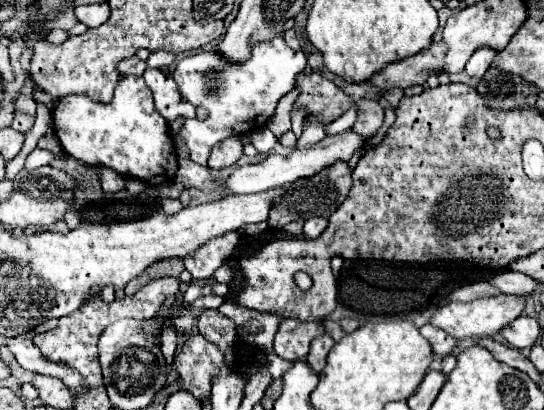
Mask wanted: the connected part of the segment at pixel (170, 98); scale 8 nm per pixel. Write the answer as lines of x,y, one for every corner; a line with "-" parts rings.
146,68
144,80
154,94
156,110
168,122
174,122
176,118
186,118
188,114
194,114
194,106
188,104
186,100
182,100
180,92
178,92
178,86
176,86
176,82
170,74
166,78
164,72
160,72
156,68

